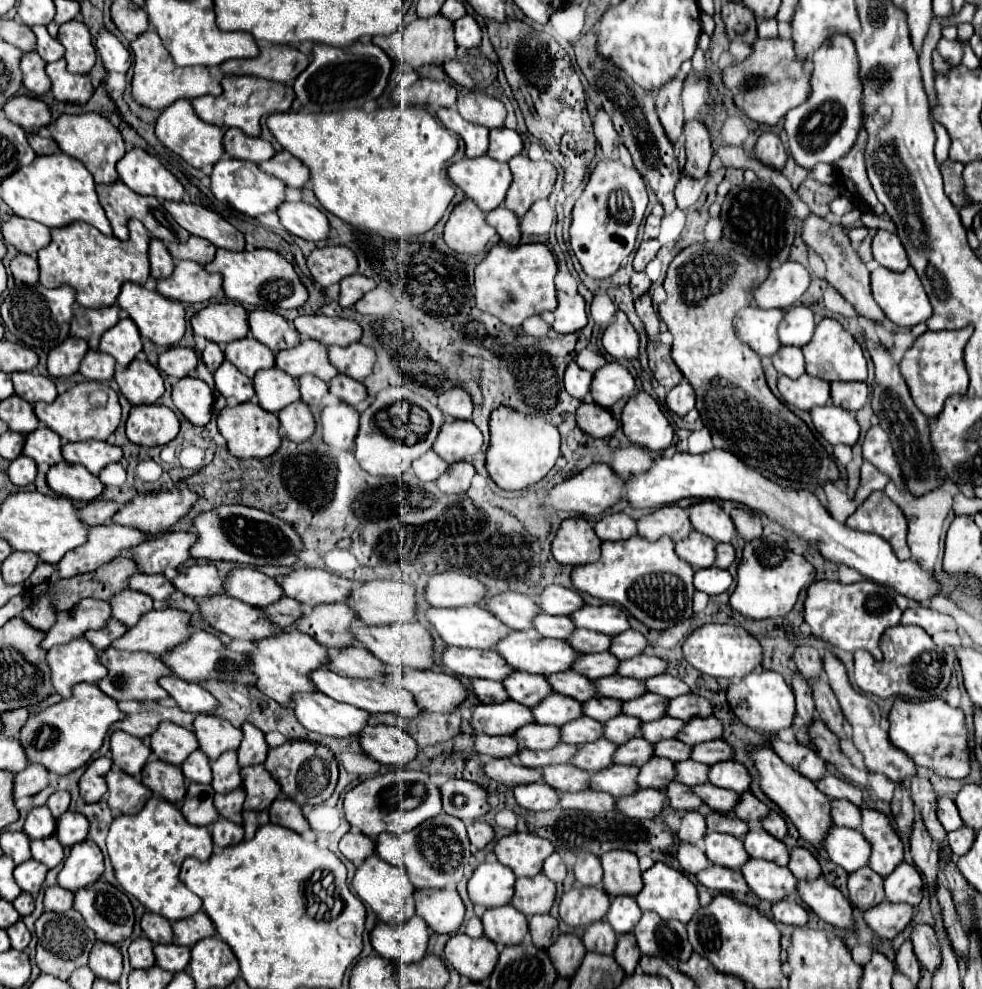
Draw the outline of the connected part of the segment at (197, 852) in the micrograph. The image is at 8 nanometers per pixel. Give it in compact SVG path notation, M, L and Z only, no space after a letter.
M150 797L138 815L118 815L110 825L106 847L121 888L152 913L176 921L202 909L202 899L180 883L178 873L186 857L206 861L212 855L212 837L206 827L190 825L174 803Z

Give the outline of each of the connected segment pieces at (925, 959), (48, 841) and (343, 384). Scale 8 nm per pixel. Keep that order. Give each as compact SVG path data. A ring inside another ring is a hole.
M926 923L914 925L910 933L910 941L914 945L914 953L918 961L922 963L922 967L934 973L940 965L940 947L938 947L938 939L932 925L926 925Z
M46 837L46 839L38 839L30 843L32 847L32 859L44 863L48 869L56 867L62 859L64 859L64 849L62 845L56 841L56 837Z
M338 373L334 379L330 379L328 385L330 385L330 393L332 395L336 395L338 399L342 399L344 403L348 403L352 407L356 407L368 395L366 387L360 381L348 377L348 375L340 375Z

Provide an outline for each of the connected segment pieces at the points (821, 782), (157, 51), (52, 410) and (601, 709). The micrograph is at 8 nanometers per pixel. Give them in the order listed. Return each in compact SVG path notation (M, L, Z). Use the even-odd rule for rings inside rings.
M826 775L826 777L818 779L816 781L816 787L824 795L828 795L830 799L848 799L854 805L860 805L862 803L862 791L858 787L854 787L852 783L842 781L842 779L834 777L834 775Z
M146 31L136 37L134 43L130 43L130 51L134 53L134 77L132 77L132 97L136 103L148 107L148 109L166 109L178 99L196 99L202 95L220 95L222 87L220 81L210 75L206 67L192 67L192 69L180 69L174 65L170 53L164 49L160 37L156 31Z
M96 381L76 383L72 389L58 395L52 403L40 401L34 405L34 409L36 409L36 417L40 419L40 423L46 425L48 429L52 429L54 433L58 433L64 443L86 441L86 439L106 441L120 425L118 395L108 385L96 383ZM96 391L100 391L100 403L94 403L94 395L98 395Z
M592 697L592 699L582 703L582 713L592 717L594 721L604 723L604 721L608 721L620 713L620 703L622 701L608 699L608 697Z

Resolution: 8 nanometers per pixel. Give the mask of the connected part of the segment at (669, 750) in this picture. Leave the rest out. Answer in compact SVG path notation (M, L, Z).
M664 739L664 741L654 743L654 755L656 757L666 757L666 759L678 763L678 761L688 759L690 747L684 745L682 741L678 741L678 739Z

